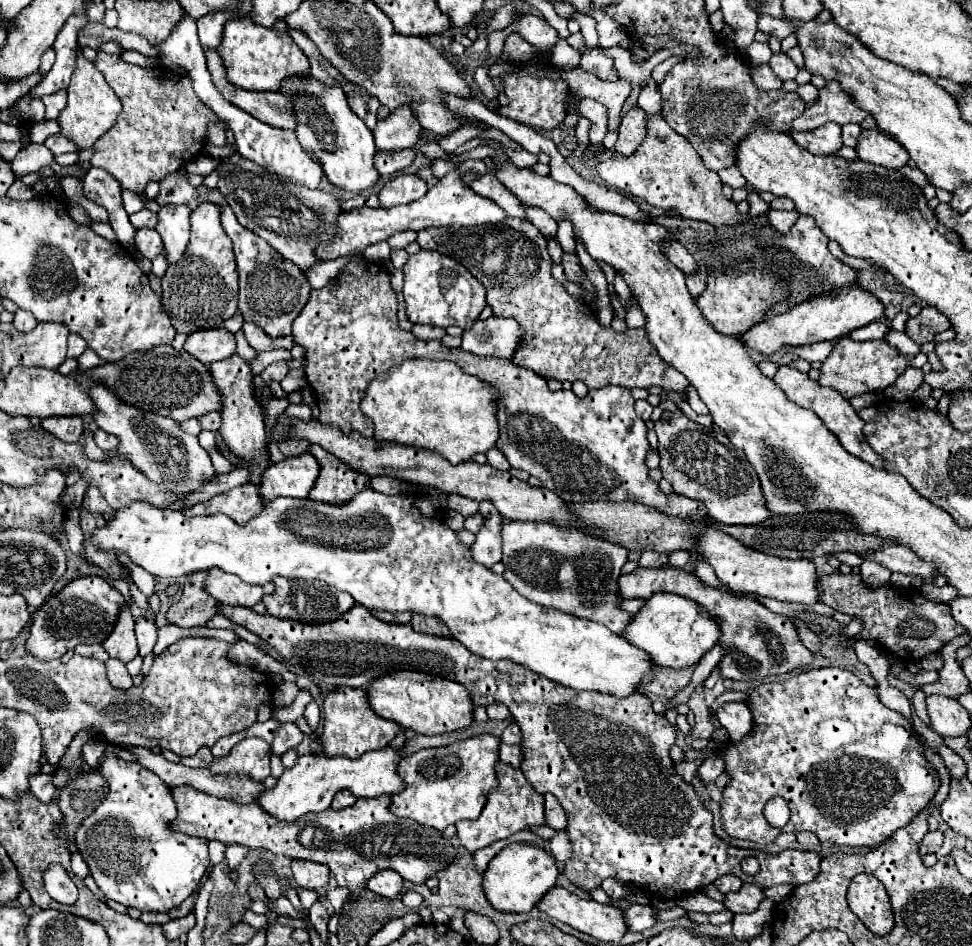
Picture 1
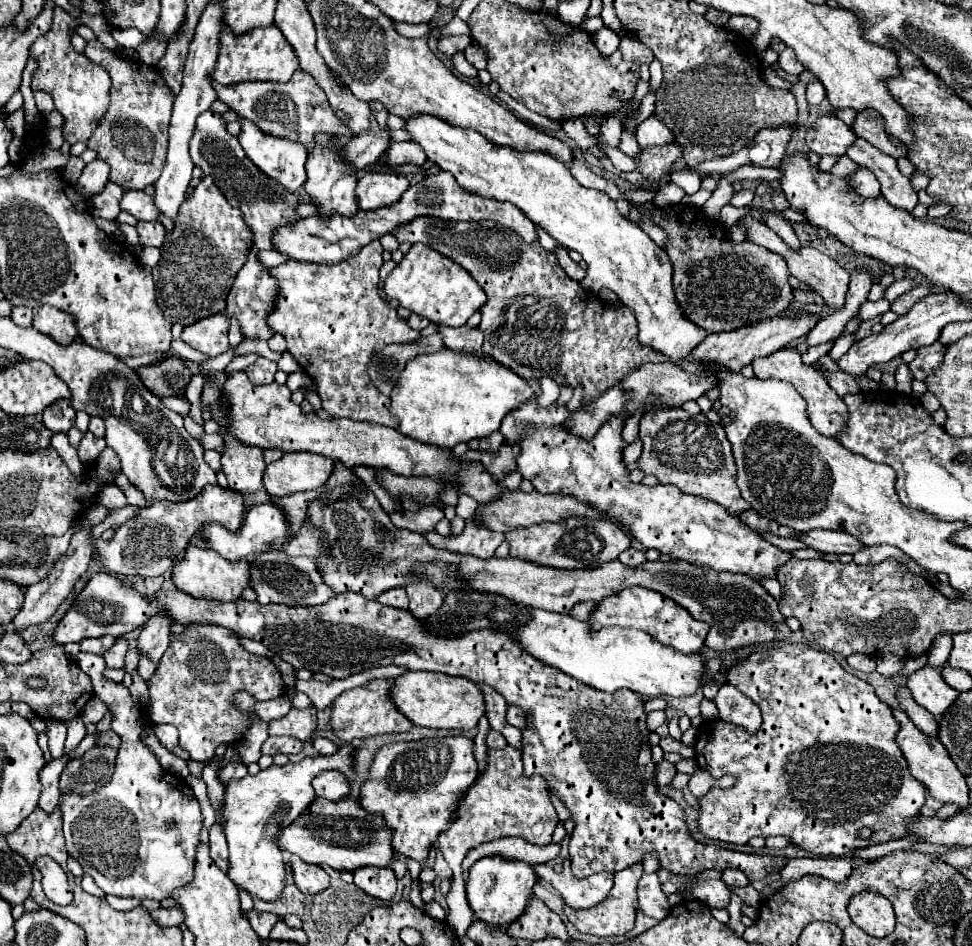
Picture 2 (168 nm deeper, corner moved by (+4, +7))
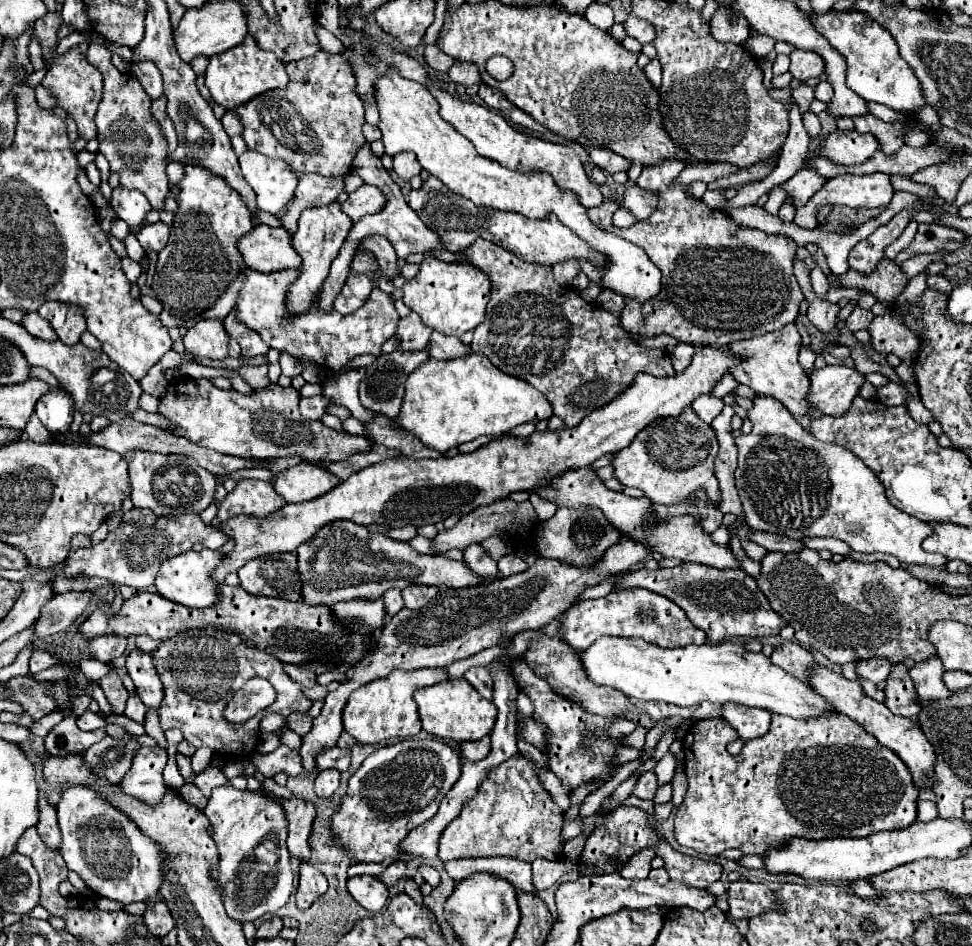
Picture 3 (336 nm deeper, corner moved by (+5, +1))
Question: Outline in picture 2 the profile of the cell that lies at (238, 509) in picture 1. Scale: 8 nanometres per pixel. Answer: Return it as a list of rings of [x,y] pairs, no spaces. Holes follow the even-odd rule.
[[[207,485],[199,497],[191,501],[173,503],[173,501],[159,501],[145,507],[139,515],[123,523],[111,541],[97,539],[95,549],[99,553],[99,563],[111,571],[121,575],[141,575],[141,577],[157,577],[171,569],[173,557],[187,547],[189,537],[195,533],[199,525],[209,521],[219,521],[227,525],[227,529],[239,529],[245,517],[245,503],[243,495],[235,493],[233,489],[221,489],[219,485]]]

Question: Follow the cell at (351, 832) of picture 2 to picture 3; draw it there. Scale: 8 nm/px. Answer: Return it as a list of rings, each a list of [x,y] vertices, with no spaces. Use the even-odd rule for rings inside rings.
[[[280,797],[282,809],[286,811],[286,819],[288,819],[288,851],[300,859],[310,855],[310,845],[308,845],[308,837],[310,837],[310,829],[314,823],[314,807],[312,803],[304,803],[300,799],[284,799]]]

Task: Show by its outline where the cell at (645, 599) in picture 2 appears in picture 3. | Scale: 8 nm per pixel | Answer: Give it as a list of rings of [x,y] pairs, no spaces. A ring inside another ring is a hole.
[[[642,587],[612,591],[610,595],[600,599],[584,599],[574,603],[560,615],[560,633],[562,639],[576,651],[584,651],[602,635],[640,637],[646,643],[658,647],[686,647],[702,645],[706,641],[706,633],[694,627],[686,613],[674,601]]]

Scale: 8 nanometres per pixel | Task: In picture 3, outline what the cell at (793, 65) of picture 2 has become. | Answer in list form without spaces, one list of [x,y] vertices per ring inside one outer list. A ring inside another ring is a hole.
[[[794,49],[790,59],[792,59],[790,73],[792,73],[794,79],[808,81],[808,79],[814,79],[820,73],[824,73],[822,59],[818,59],[818,55],[814,55],[812,51],[798,51],[798,49]]]

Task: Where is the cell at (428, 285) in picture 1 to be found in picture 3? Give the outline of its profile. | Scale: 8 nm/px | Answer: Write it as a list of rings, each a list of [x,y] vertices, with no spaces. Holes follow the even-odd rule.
[[[426,257],[414,279],[406,281],[404,303],[416,311],[422,321],[444,335],[460,337],[482,323],[486,303],[490,299],[490,279],[470,263],[442,263],[434,257]]]

